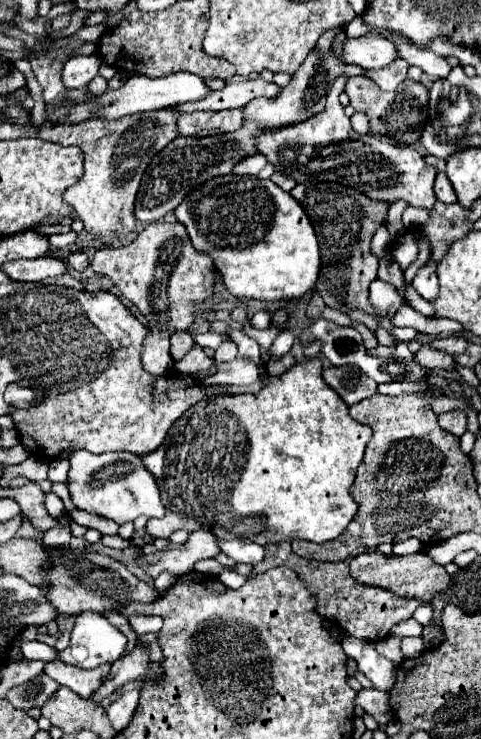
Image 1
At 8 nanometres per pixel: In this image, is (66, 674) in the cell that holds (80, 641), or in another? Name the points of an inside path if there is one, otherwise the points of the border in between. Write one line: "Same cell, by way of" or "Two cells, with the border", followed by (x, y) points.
Two cells, with the border (60, 661), (67, 663), (68, 665), (75, 665), (76, 667), (82, 669), (97, 669), (98, 667), (105, 666), (105, 664), (111, 664)

